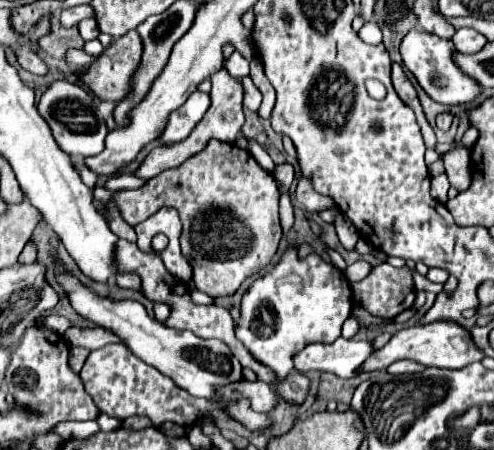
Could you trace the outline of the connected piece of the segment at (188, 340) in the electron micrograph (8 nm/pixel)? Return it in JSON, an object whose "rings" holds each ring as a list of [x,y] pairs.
{"rings":[[[57,254],[53,256],[53,264],[55,264],[55,280],[65,290],[65,294],[77,314],[81,314],[85,320],[113,332],[127,348],[131,348],[131,352],[137,358],[141,358],[149,366],[155,366],[165,376],[173,378],[173,382],[177,386],[185,388],[189,394],[201,396],[201,398],[215,398],[213,390],[217,386],[241,380],[241,364],[239,364],[239,360],[235,360],[235,356],[229,352],[227,344],[223,344],[221,340],[203,340],[203,338],[195,336],[193,332],[167,328],[157,318],[151,318],[141,302],[113,300],[109,296],[99,296],[95,290],[83,286],[83,282],[65,268],[63,260]]]}

